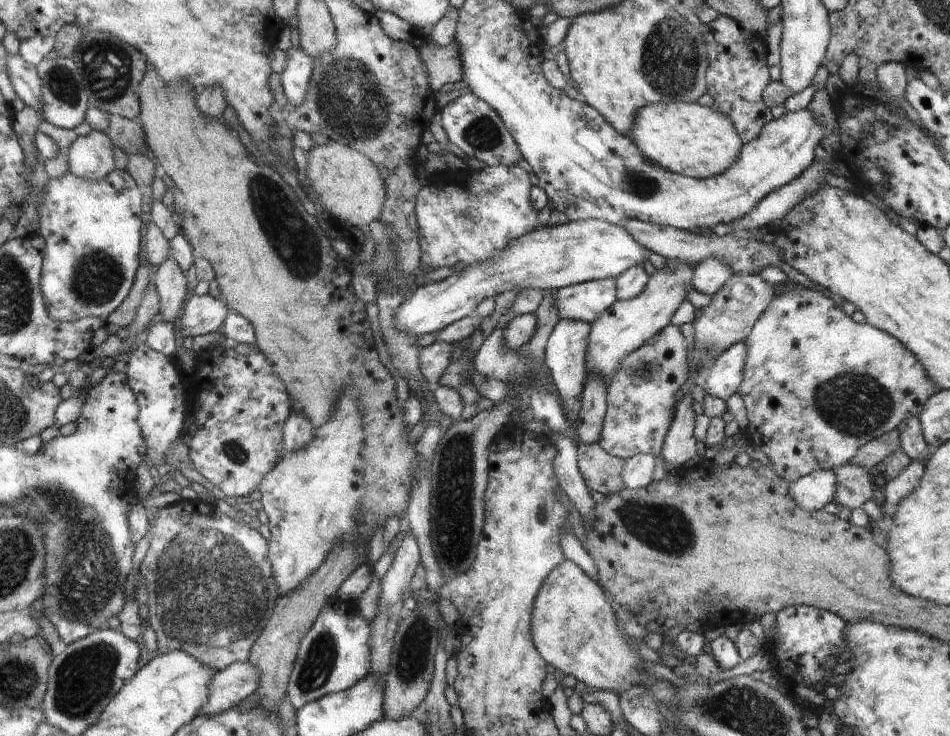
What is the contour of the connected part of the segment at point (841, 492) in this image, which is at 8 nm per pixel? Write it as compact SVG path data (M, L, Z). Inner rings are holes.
M847 463L846 465L836 466L831 469L838 478L836 488L836 504L841 507L855 510L869 500L872 500L873 491L870 479L873 476L864 468Z

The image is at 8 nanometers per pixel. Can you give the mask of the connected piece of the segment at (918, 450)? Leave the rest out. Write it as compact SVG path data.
M913 415L906 416L897 430L899 431L900 449L904 451L911 460L927 460L934 449L930 448L927 442L924 441L919 418Z

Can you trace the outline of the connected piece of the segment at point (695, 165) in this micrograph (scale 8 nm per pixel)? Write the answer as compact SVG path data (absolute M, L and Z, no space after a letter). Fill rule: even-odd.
M677 99L642 108L637 113L630 138L652 162L692 179L724 175L739 160L744 144L736 124L727 115L713 107L682 103Z

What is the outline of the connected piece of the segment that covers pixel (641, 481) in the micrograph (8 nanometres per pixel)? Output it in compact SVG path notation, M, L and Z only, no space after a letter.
M640 453L623 460L621 480L623 486L629 490L643 489L653 482L655 457Z

